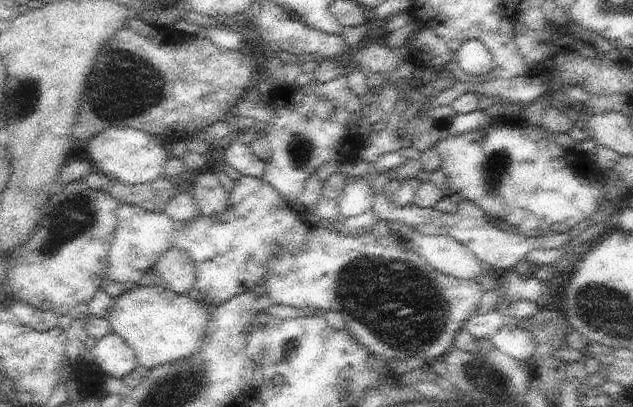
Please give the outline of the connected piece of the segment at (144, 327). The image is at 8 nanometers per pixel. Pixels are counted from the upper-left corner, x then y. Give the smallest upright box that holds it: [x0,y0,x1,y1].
[106,285,210,367]

